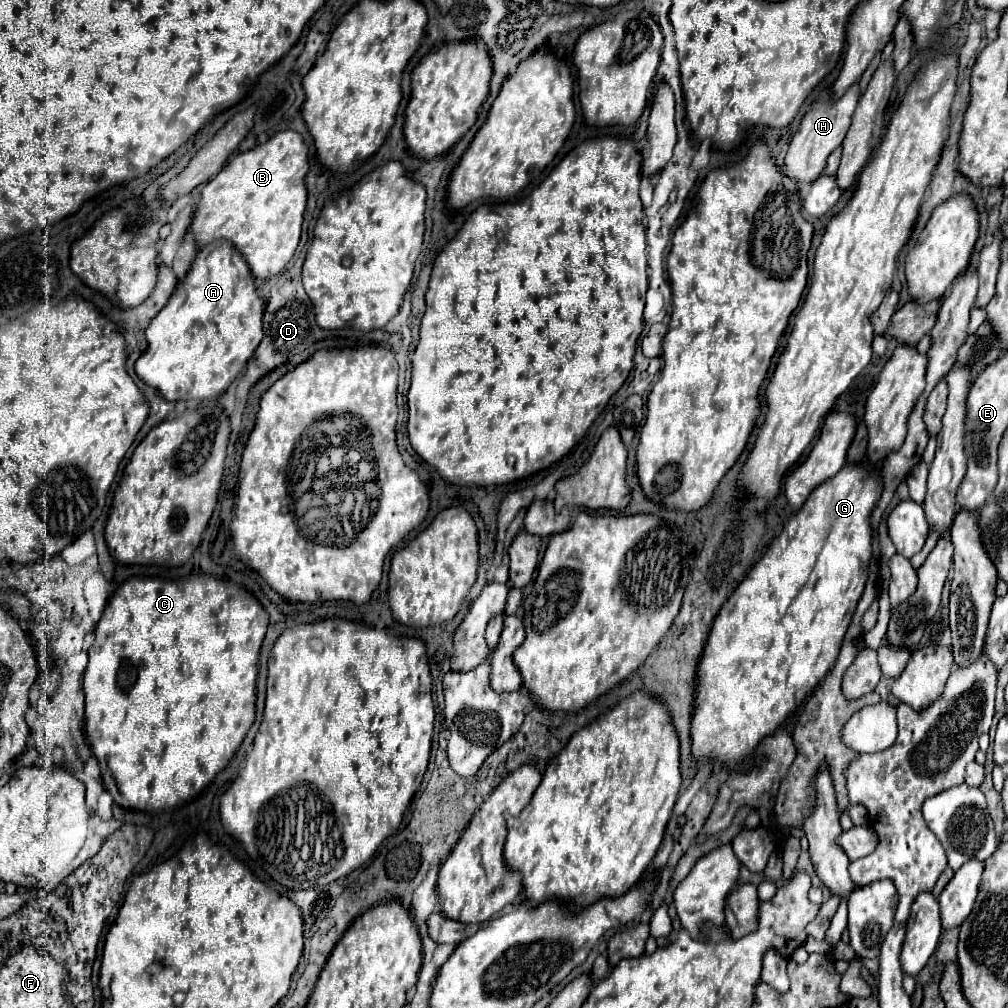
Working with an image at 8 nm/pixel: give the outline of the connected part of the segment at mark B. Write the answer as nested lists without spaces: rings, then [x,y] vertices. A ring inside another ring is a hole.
[[[281,131],[269,141],[235,155],[201,189],[191,225],[197,247],[215,239],[229,239],[241,251],[257,279],[281,273],[299,245],[307,203],[307,173],[309,149],[297,131]]]

